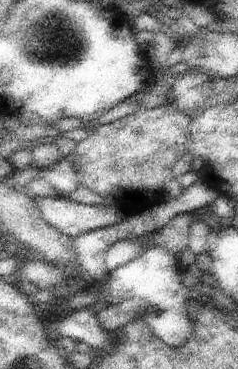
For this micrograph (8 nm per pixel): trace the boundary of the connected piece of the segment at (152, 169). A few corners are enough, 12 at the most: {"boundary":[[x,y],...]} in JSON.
{"boundary":[[167,102],[97,126],[80,187],[126,216],[162,203],[191,147]]}

